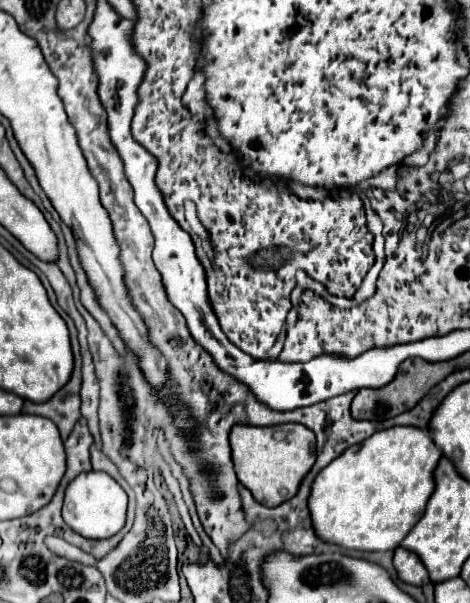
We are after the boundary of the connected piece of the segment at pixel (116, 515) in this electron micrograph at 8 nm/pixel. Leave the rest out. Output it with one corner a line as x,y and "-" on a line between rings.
81,472
77,478
73,478
65,490
63,500
63,520
81,536
99,540
109,538
117,534
125,524
125,512
127,512
127,494
125,490
105,472

